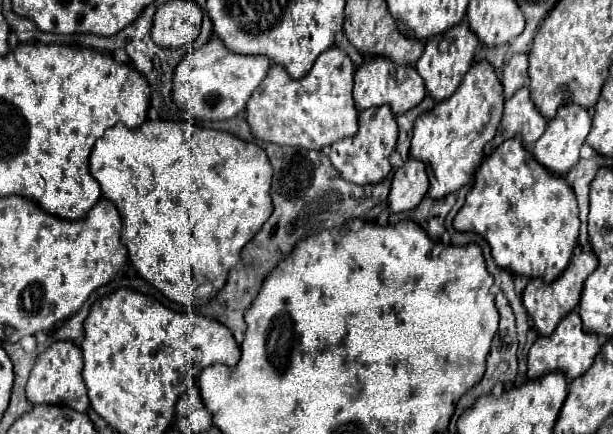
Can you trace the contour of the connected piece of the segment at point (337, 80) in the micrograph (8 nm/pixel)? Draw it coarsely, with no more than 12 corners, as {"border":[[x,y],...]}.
{"border":[[351,58],[273,64],[247,102],[265,142],[323,150],[357,132]]}

